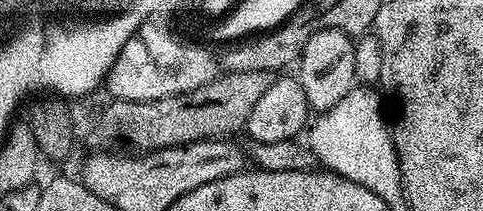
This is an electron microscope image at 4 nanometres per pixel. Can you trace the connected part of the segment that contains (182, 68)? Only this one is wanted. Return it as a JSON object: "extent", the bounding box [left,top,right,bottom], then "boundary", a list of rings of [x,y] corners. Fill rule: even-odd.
{"extent":[104,20,220,101],"boundary":[[[146,20],[138,32],[134,33],[120,51],[107,74],[104,89],[115,101],[155,101],[204,87],[219,76],[220,69],[216,57],[202,45],[188,40],[185,48],[174,41],[165,25]]]}

